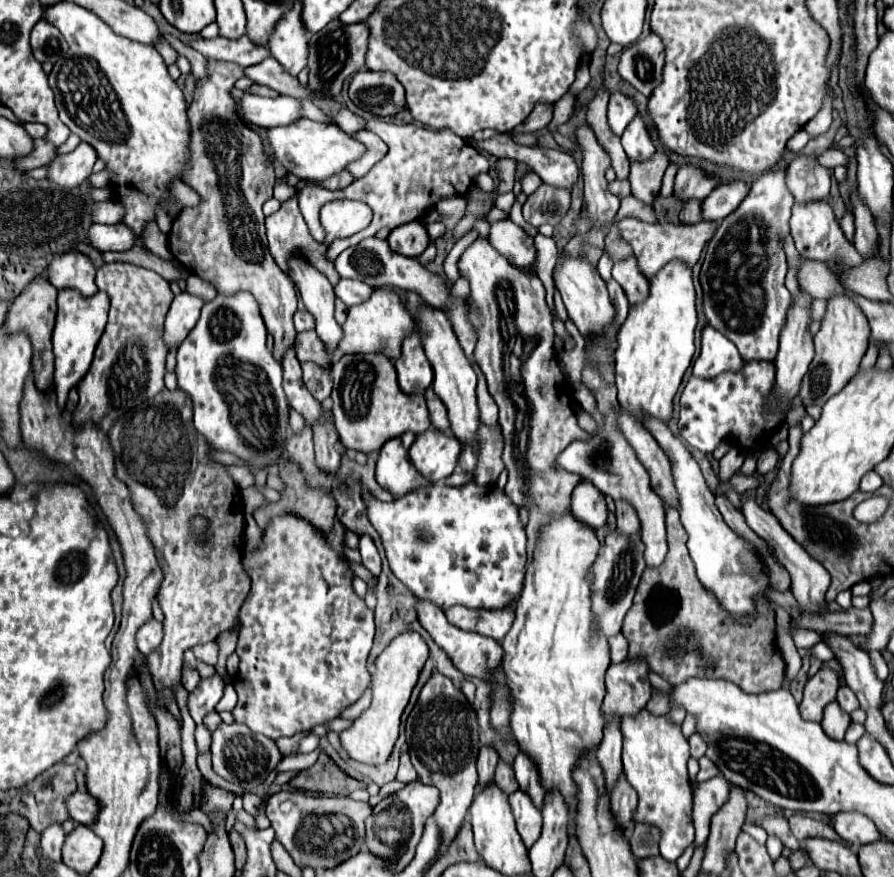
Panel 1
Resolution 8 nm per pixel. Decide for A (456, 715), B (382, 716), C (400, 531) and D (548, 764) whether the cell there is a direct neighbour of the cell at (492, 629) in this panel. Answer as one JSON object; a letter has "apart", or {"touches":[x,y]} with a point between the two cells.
{"A":"apart","B":"apart","C":{"touches":[475,608]},"D":{"touches":[510,626]}}

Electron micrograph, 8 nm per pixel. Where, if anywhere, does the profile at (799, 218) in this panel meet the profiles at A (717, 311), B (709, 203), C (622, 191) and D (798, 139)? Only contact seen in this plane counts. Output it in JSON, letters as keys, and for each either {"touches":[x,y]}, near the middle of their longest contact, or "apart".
{"A":{"touches":[789,219]},"B":"apart","C":"apart","D":"apart"}

